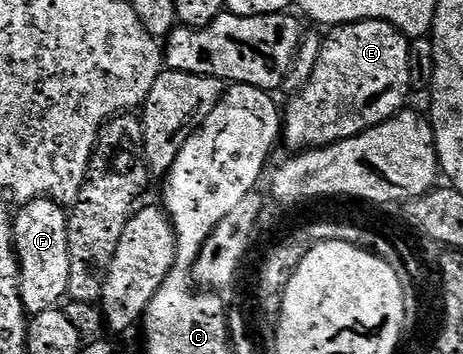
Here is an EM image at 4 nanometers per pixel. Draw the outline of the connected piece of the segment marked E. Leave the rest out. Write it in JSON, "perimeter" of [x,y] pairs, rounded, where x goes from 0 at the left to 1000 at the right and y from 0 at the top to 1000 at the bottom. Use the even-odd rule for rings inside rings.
{"perimeter":[[[760,59],[752,71],[730,71],[715,85],[711,105],[698,107],[691,130],[691,150],[685,155],[680,184],[670,195],[665,220],[654,237],[657,254],[624,291],[622,308],[611,311],[609,319],[609,398],[611,407],[622,407],[631,427],[654,427],[676,415],[698,415],[704,410],[721,410],[730,398],[745,398],[758,387],[773,384],[775,376],[788,376],[790,367],[803,364],[812,353],[825,350],[829,342],[840,342],[842,333],[853,331],[857,319],[875,305],[873,282],[879,280],[881,263],[890,251],[888,240],[888,184],[886,184],[886,138],[883,107],[875,105],[842,65],[832,59]]]}

